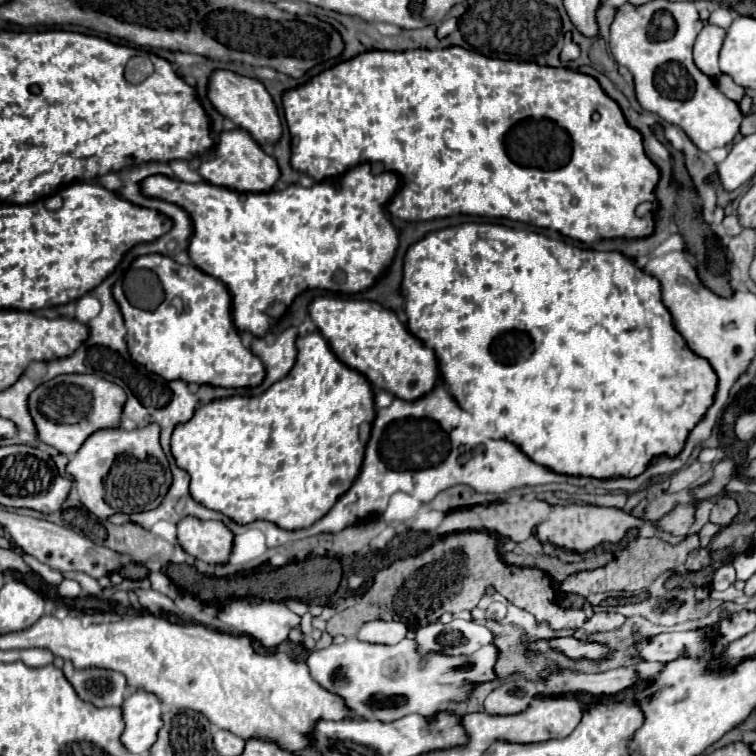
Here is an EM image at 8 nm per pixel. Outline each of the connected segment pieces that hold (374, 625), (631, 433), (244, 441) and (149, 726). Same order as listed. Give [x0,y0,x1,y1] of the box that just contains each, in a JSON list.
[[358,621,408,645],[402,223,718,479],[170,333,376,531],[120,683,162,753]]

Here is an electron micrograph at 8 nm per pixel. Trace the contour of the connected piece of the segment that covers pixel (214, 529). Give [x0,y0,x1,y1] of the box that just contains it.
[178,517,234,563]

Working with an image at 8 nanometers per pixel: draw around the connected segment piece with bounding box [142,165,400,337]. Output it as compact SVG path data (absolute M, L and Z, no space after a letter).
M358 165L350 171L346 171L342 177L338 177L336 181L328 181L328 183L316 183L312 187L302 187L302 185L290 185L286 189L274 189L270 193L238 193L238 191L230 191L226 187L216 187L216 185L210 185L206 181L202 183L182 183L178 179L168 179L164 175L152 175L148 179L142 181L142 191L144 195L148 197L156 197L156 199L162 199L162 201L168 201L168 203L174 203L182 209L186 209L192 217L192 223L194 223L194 237L190 239L190 247L188 247L188 253L190 253L190 259L194 261L194 265L198 269L202 269L204 273L220 279L230 295L232 295L232 317L234 317L234 325L240 333L252 333L254 337L264 337L266 333L272 331L276 319L268 315L268 311L276 305L276 303L282 303L286 307L290 307L294 303L294 299L302 293L302 291L308 291L308 289L326 289L326 291L334 291L334 293L342 293L342 295L354 295L354 293L362 293L362 291L368 291L380 277L382 273L390 267L390 263L394 261L394 255L396 255L396 249L398 249L398 229L392 225L392 221L386 217L386 205L390 203L390 199L398 193L400 189L400 177L396 173L390 173L390 171L384 171L380 175L372 175L368 165Z

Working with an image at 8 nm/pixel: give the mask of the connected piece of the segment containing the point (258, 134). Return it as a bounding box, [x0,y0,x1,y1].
[208,71,282,145]

